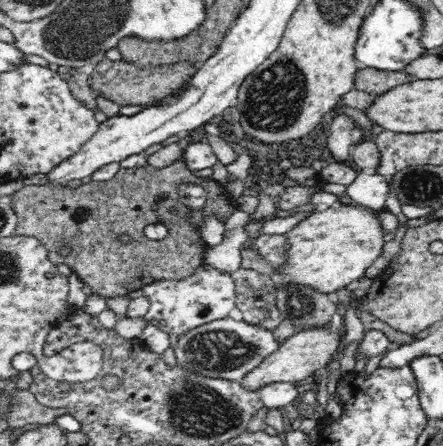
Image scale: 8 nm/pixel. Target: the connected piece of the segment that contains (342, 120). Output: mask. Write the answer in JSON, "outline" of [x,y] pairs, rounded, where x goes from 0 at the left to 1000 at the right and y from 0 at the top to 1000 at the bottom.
{"outline":[[[781,256],[756,258],[747,269],[745,300],[738,307],[738,330],[761,363],[792,368],[792,327],[824,314],[826,296]]]}

